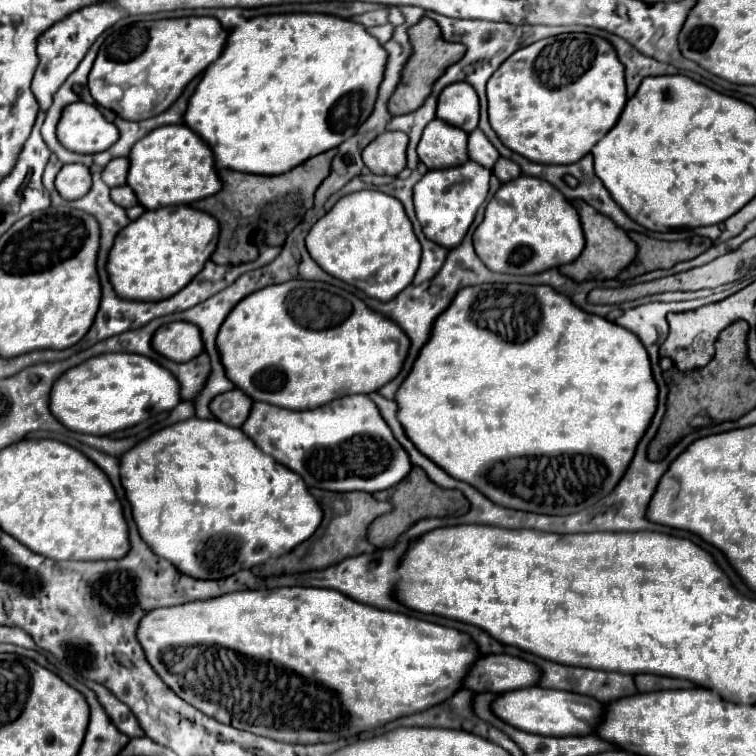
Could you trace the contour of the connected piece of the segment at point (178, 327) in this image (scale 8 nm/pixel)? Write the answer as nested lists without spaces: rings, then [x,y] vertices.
[[[191,322],[161,326],[153,336],[153,348],[173,362],[189,362],[205,350],[201,330]]]

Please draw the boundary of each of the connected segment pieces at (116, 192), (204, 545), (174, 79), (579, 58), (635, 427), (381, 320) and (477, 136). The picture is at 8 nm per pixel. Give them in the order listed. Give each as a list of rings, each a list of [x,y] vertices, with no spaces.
[[[117,186],[111,190],[111,200],[121,208],[131,208],[137,204],[137,198],[129,186]]]
[[[189,418],[167,426],[127,450],[119,462],[121,484],[133,506],[141,538],[157,556],[193,578],[221,580],[269,558],[279,558],[311,538],[323,520],[321,506],[297,472],[289,472],[277,460],[265,456],[239,428],[221,424],[215,418]]]
[[[189,16],[129,24],[109,34],[101,44],[87,88],[99,106],[115,110],[125,120],[157,116],[221,54],[225,40],[227,30],[223,30],[217,18]]]
[[[559,34],[511,54],[487,82],[489,122],[501,142],[531,162],[573,164],[615,126],[625,102],[625,72],[615,48],[591,34]]]
[[[481,284],[467,286],[457,292],[447,308],[433,324],[429,342],[421,348],[413,372],[405,378],[397,392],[399,418],[413,440],[413,444],[431,460],[437,460],[437,466],[457,480],[473,484],[481,494],[485,494],[495,504],[513,510],[537,512],[537,514],[573,514],[593,506],[597,500],[605,498],[629,468],[635,448],[643,434],[647,432],[651,418],[657,412],[659,388],[651,374],[649,354],[645,346],[637,340],[633,332],[621,328],[615,322],[609,322],[597,314],[589,314],[575,306],[567,296],[553,292],[549,286],[527,286],[527,284]]]
[[[289,280],[249,294],[221,324],[217,346],[229,380],[249,398],[289,410],[313,410],[335,398],[371,394],[383,388],[401,372],[409,338],[393,320],[367,308],[355,294],[325,284]]]
[[[475,128],[469,134],[469,158],[487,168],[491,168],[495,164],[495,160],[499,158],[499,152],[489,142],[489,138],[483,134],[481,128]]]

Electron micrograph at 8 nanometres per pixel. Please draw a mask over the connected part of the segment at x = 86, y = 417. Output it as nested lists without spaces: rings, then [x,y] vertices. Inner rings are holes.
[[[101,354],[65,372],[51,390],[49,408],[69,430],[107,436],[131,428],[159,412],[171,412],[181,402],[177,378],[155,360],[139,354]]]

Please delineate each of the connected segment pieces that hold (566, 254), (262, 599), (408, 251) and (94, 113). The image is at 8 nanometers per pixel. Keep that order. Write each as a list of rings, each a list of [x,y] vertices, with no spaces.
[[[521,174],[517,180],[501,184],[501,188],[489,200],[489,204],[485,208],[485,218],[473,232],[473,246],[475,246],[477,256],[483,260],[483,264],[487,264],[489,270],[493,270],[493,272],[537,274],[537,272],[543,272],[549,268],[559,268],[561,264],[573,262],[581,254],[581,250],[585,246],[585,238],[581,232],[577,210],[565,200],[565,196],[549,182]]]
[[[273,588],[273,590],[243,590],[243,592],[231,592],[225,596],[217,596],[211,600],[197,600],[187,602],[181,606],[167,606],[151,610],[139,624],[137,638],[145,650],[145,656],[149,664],[155,668],[155,672],[163,678],[163,682],[173,688],[177,696],[181,696],[185,702],[201,710],[203,714],[219,720],[221,724],[229,724],[239,730],[247,730],[271,740],[279,742],[291,742],[291,744],[319,744],[319,742],[335,742],[335,740],[351,740],[351,736],[357,736],[361,732],[379,728],[391,720],[397,720],[401,716],[423,712],[435,704],[441,704],[449,700],[455,692],[463,688],[465,676],[469,674],[469,668],[481,658],[477,656],[477,648],[473,648],[473,640],[465,636],[465,632],[457,632],[447,626],[437,626],[427,620],[419,620],[407,614],[369,608],[361,602],[349,600],[345,594],[329,588]]]
[[[359,190],[339,198],[309,230],[307,248],[327,274],[379,300],[391,300],[407,288],[421,260],[421,244],[405,216],[403,204],[379,190]]]
[[[73,102],[65,106],[57,124],[57,140],[61,146],[77,154],[97,154],[117,142],[119,130],[103,118],[93,104]]]

